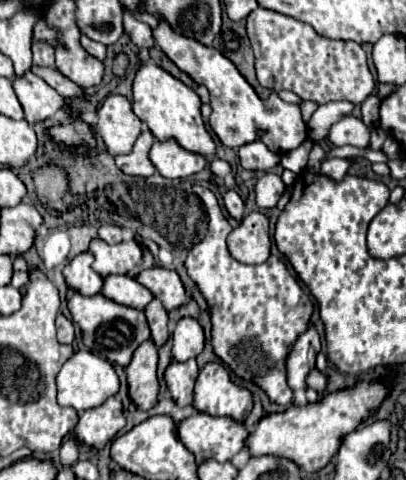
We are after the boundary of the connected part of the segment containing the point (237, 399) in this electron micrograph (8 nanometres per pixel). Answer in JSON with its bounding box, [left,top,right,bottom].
[192,362,254,422]

